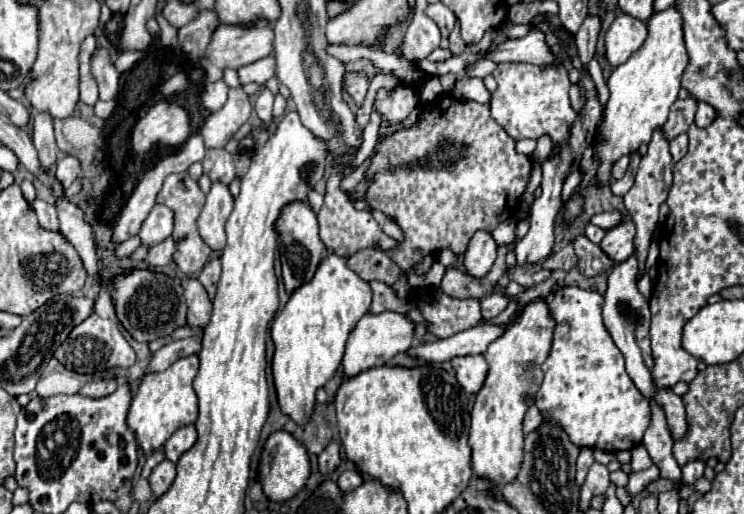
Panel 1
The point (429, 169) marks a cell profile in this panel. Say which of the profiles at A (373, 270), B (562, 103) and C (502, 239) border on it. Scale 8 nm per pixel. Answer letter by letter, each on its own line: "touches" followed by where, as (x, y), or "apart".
A: touches (392, 260)
B: touches (499, 124)
C: touches (503, 220)

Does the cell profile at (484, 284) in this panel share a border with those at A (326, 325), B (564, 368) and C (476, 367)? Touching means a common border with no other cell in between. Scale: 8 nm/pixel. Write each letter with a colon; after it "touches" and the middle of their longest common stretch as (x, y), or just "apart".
A: apart
B: apart
C: apart

